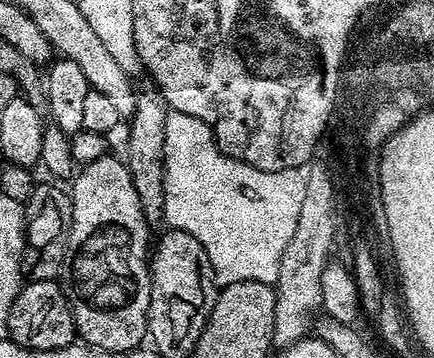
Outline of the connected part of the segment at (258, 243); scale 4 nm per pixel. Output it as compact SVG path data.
M171 111L168 112L165 119L163 186L165 187L165 207L163 208L162 220L164 222L168 221L166 224L172 229L180 229L189 235L193 235L193 239L197 239L197 243L201 243L201 247L205 247L205 254L209 257L209 263L212 265L216 282L220 286L228 285L229 283L241 283L242 281L256 281L269 286L276 284L278 268L281 266L281 255L284 254L285 247L288 246L289 241L293 239L294 231L300 218L301 203L304 202L306 176L302 168L286 169L285 171L261 171L257 167L249 167L244 161L238 161L222 153L219 149L219 144L215 141L215 136L211 134L211 128L205 123L201 123L201 119L197 119L193 115Z

